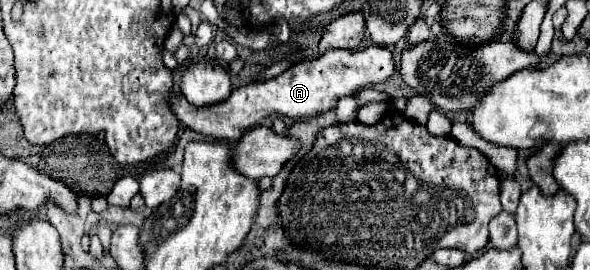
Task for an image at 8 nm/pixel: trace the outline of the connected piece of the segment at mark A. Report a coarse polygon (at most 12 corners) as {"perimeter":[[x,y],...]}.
{"perimeter":[[385,47],[331,49],[275,79],[239,87],[221,105],[189,105],[179,123],[237,141],[265,115],[333,109],[395,73]]}

